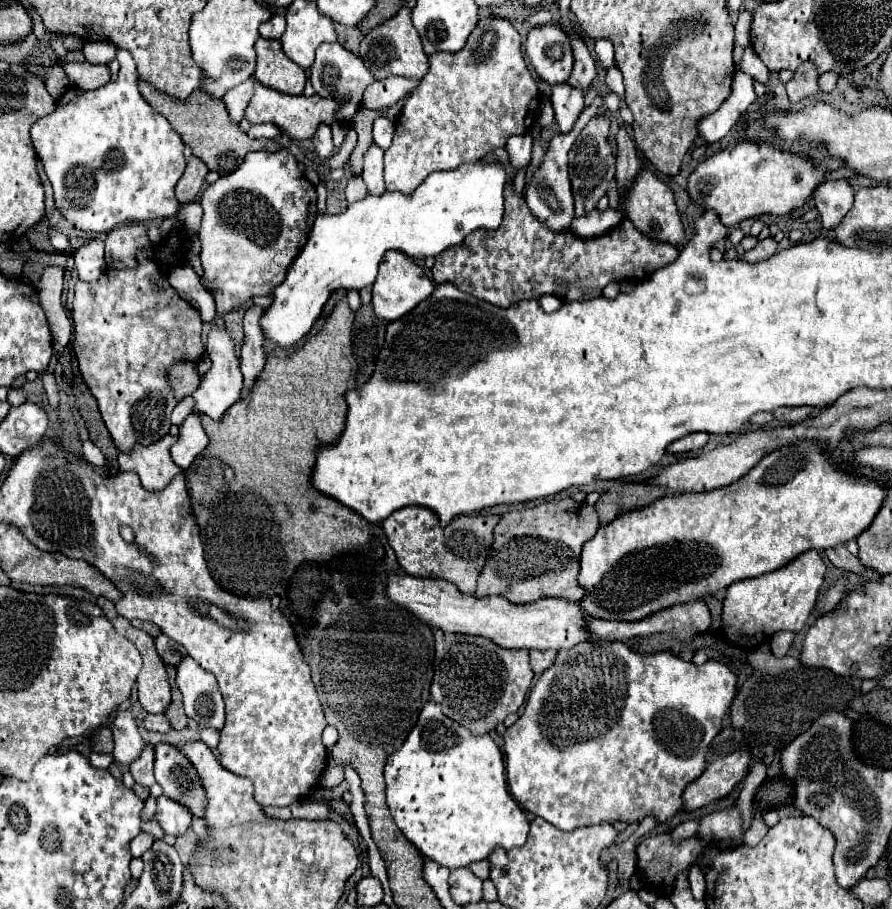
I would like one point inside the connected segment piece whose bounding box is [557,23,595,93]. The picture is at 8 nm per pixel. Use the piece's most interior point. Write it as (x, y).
(583, 72)

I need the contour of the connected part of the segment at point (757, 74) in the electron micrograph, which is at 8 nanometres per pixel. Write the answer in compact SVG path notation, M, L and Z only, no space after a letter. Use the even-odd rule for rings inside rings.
M745 47L743 59L741 59L741 63L737 65L737 71L751 75L751 77L753 77L755 81L759 81L759 83L767 83L767 79L769 79L769 69L767 69L767 67L763 65L763 61L753 53L751 47Z

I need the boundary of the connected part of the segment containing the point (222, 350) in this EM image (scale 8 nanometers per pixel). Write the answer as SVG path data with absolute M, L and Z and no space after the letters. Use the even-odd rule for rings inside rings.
M217 325L211 329L211 333L207 337L207 355L211 357L211 369L205 373L199 389L193 393L195 413L203 413L217 421L239 399L241 387L243 387L243 375L239 369L239 359L235 355L235 343L227 329L221 329Z

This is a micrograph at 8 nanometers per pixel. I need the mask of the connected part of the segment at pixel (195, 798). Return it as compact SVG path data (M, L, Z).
M155 745L155 779L165 797L185 805L191 815L203 817L207 807L203 783L191 761L173 745Z

